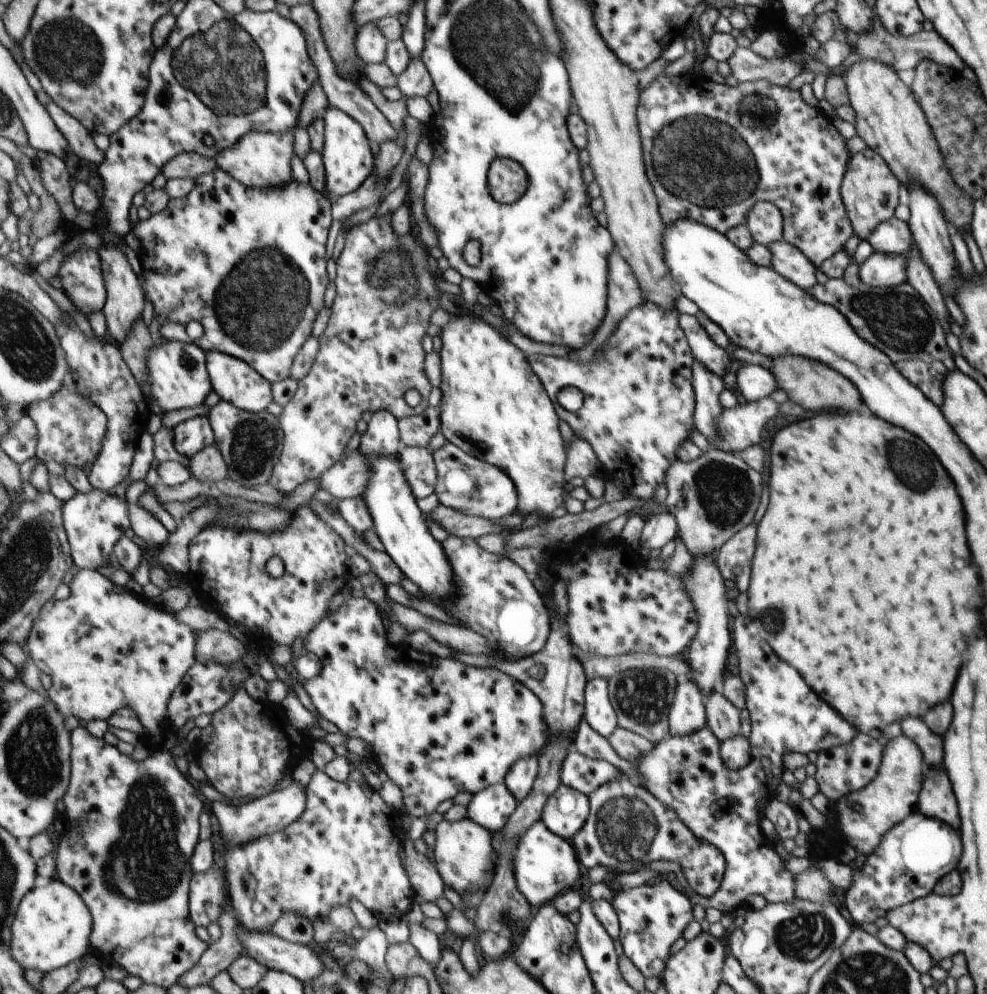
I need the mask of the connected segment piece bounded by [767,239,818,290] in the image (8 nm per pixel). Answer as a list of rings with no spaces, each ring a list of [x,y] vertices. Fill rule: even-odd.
[[[784,239],[772,242],[767,247],[772,254],[772,269],[780,276],[786,277],[786,280],[790,280],[801,289],[810,290],[818,284],[816,280],[818,268],[796,247]]]

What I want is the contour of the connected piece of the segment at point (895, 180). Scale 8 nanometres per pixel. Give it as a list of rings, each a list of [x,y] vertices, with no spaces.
[[[870,147],[856,152],[848,160],[848,168],[842,179],[841,198],[846,214],[854,226],[854,234],[860,240],[869,240],[884,220],[894,217],[894,210],[902,200],[903,188],[900,178],[889,167],[888,162]]]

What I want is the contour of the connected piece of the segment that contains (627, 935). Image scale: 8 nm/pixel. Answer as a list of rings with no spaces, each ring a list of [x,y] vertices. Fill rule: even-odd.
[[[668,882],[645,884],[640,887],[620,888],[609,900],[619,918],[620,942],[623,951],[645,978],[658,978],[670,960],[671,946],[683,937],[683,932],[694,916],[690,898]]]

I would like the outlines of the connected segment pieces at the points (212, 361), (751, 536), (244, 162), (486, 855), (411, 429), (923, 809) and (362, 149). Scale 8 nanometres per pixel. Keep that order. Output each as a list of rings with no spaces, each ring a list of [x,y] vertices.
[[[208,352],[209,370],[212,376],[214,391],[223,399],[250,412],[266,412],[274,401],[273,383],[262,376],[258,369],[241,358],[230,356],[225,352]]]
[[[750,524],[734,534],[718,552],[716,564],[720,572],[726,572],[728,582],[738,588],[742,597],[748,590],[750,580],[750,562],[756,548],[756,524]]]
[[[249,132],[236,146],[226,148],[217,156],[219,166],[230,172],[240,182],[252,188],[280,188],[295,180],[294,158],[296,158],[296,134],[294,132],[275,133]]]
[[[468,818],[460,822],[443,819],[434,828],[434,834],[436,835],[433,850],[434,864],[444,884],[460,896],[474,894],[476,890],[482,890],[482,888],[485,895],[492,884],[496,868],[492,834],[489,829]]]
[[[429,406],[418,416],[400,421],[401,447],[428,447],[430,440],[440,432],[440,410]]]
[[[944,768],[925,769],[924,786],[921,788],[920,802],[917,811],[924,816],[936,818],[949,824],[960,832],[960,817],[952,784],[944,772]]]
[[[328,107],[326,111],[326,140],[323,152],[327,168],[328,192],[332,200],[348,196],[362,186],[362,182],[375,170],[376,158],[372,156],[367,134],[361,124],[349,112],[338,107]]]

